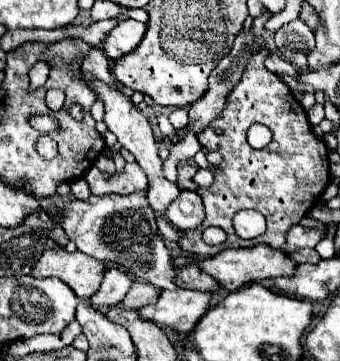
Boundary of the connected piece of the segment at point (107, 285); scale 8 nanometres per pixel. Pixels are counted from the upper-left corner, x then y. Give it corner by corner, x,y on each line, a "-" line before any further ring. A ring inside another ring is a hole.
107,269
105,273
105,279
101,283
101,289
95,293
95,297
89,297
87,299
87,305
103,311
109,309
111,305
115,303
121,303
123,297
127,295
129,287
131,287
131,277
119,269

